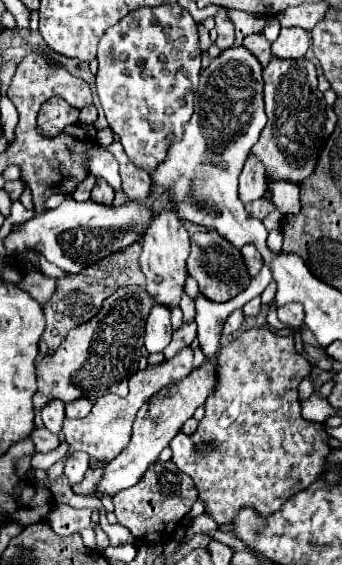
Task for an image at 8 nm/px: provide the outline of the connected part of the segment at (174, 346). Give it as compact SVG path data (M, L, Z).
M192 320L192 322L184 322L182 328L174 330L172 342L164 348L164 352L162 352L162 354L164 354L164 360L174 358L184 346L190 346L194 338L196 338L196 322L194 322L194 320Z

